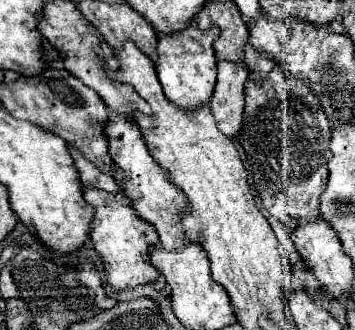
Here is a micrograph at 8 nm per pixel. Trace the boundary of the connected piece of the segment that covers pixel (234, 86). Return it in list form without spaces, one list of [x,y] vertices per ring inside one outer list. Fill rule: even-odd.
[[[219,60],[217,68],[219,68],[217,86],[209,108],[217,120],[219,130],[233,140],[241,128],[243,90],[247,82],[247,70],[243,66],[225,60]]]

